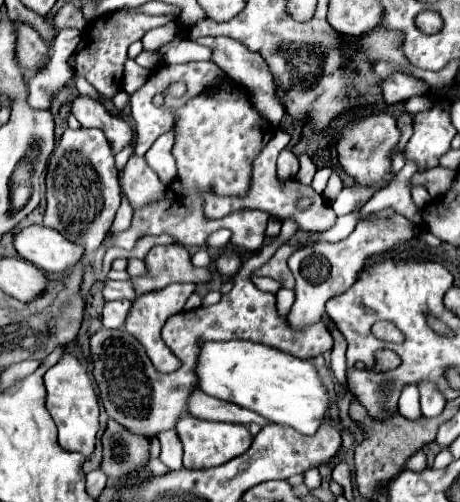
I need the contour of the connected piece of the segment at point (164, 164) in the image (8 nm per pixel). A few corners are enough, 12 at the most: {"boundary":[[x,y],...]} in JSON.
{"boundary":[[173,130],[159,136],[145,154],[165,184],[177,176],[171,154]]}

